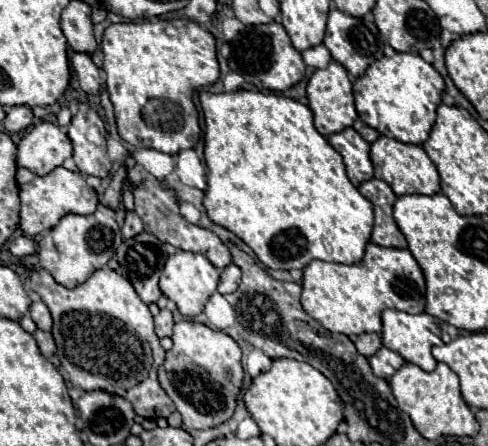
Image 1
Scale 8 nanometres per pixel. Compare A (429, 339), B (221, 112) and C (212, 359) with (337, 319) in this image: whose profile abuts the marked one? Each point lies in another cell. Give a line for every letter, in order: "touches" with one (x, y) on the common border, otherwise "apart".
A: touches (397, 310)
B: touches (340, 262)
C: apart

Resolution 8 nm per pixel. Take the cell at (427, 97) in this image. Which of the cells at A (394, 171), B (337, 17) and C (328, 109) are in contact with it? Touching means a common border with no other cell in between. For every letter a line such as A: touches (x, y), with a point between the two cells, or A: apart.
A: touches (400, 140)
B: touches (368, 66)
C: touches (354, 100)

